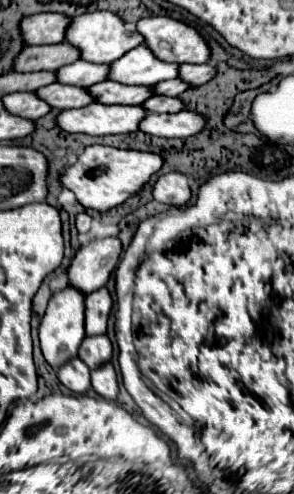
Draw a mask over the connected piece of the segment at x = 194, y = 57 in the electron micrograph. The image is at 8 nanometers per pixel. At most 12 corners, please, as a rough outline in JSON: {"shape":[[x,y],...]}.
{"shape":[[171,17],[137,23],[163,61],[207,63],[211,49],[189,25]]}

